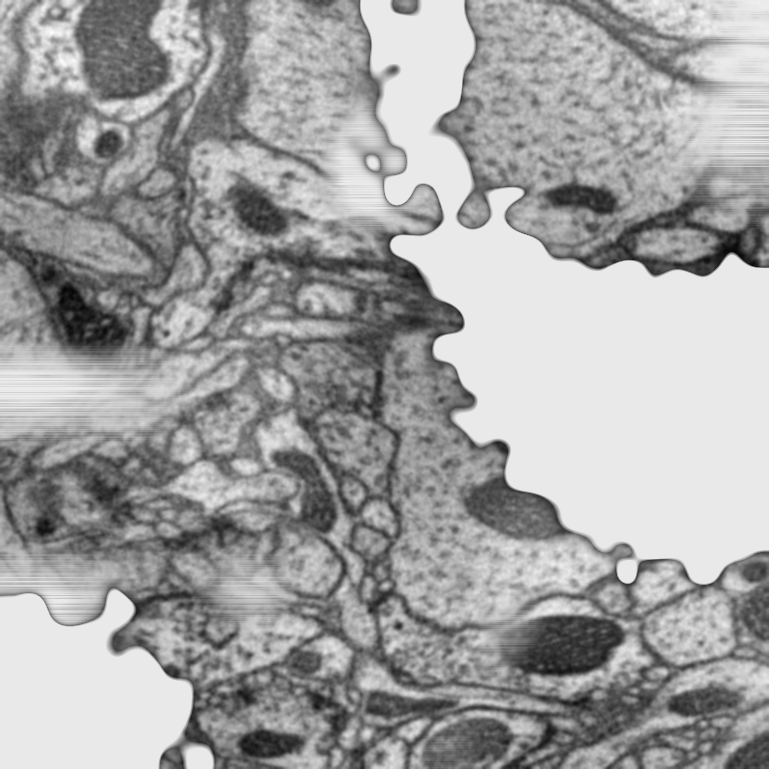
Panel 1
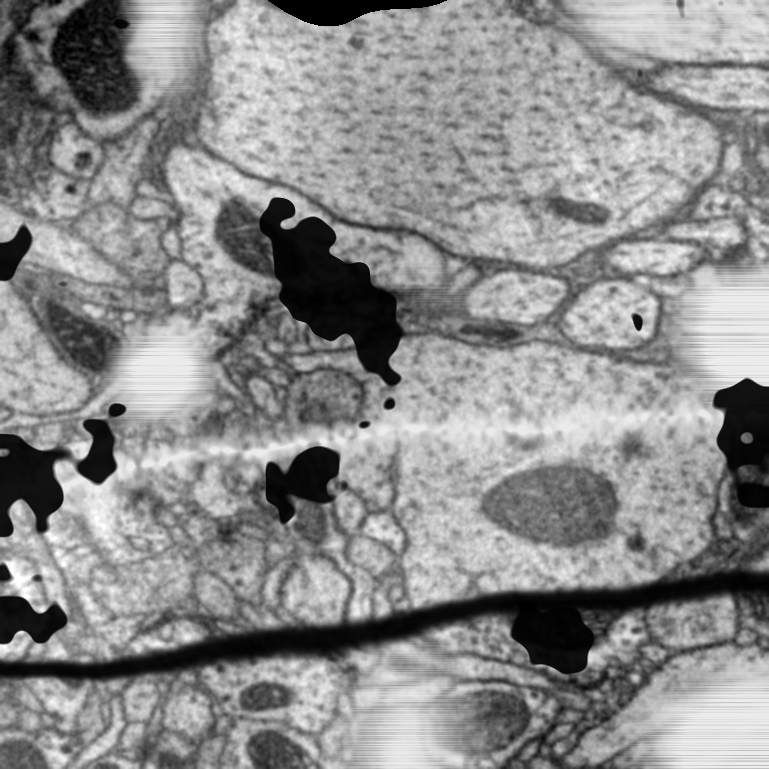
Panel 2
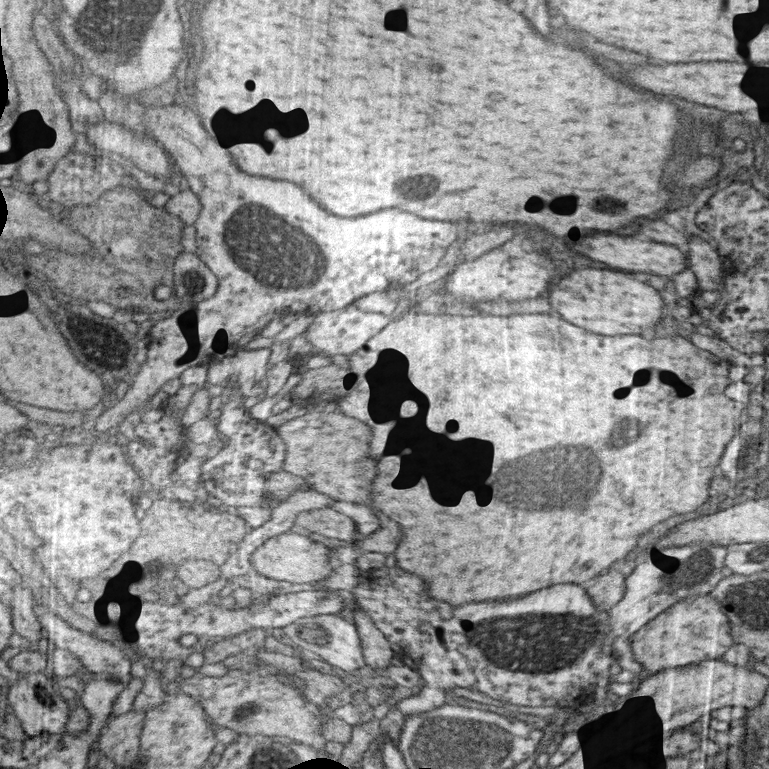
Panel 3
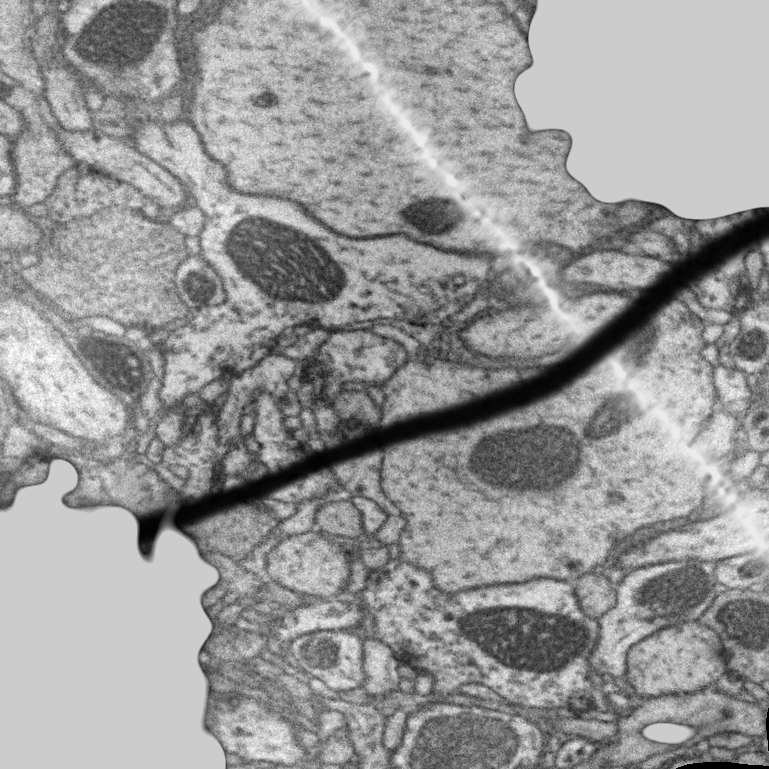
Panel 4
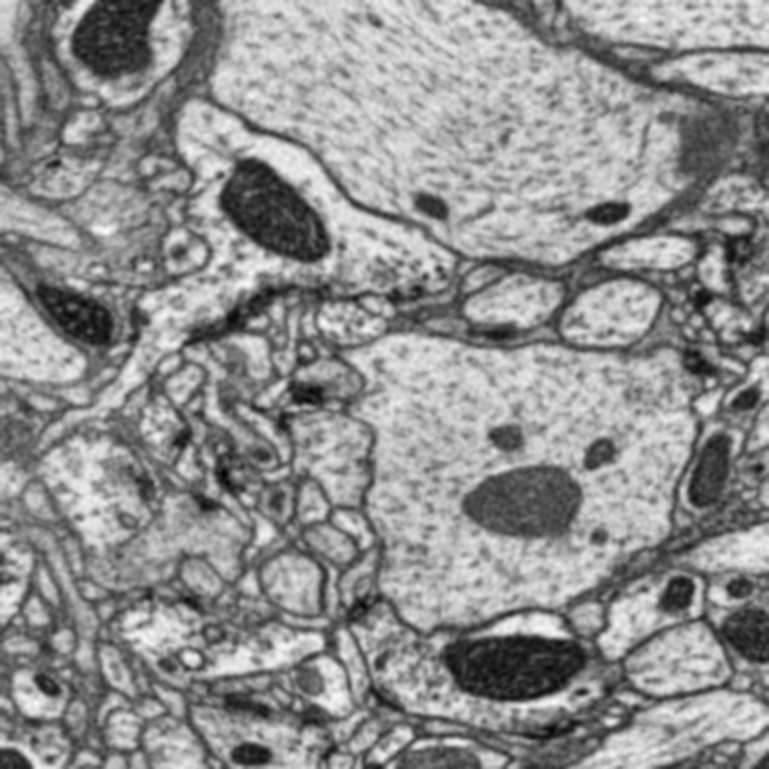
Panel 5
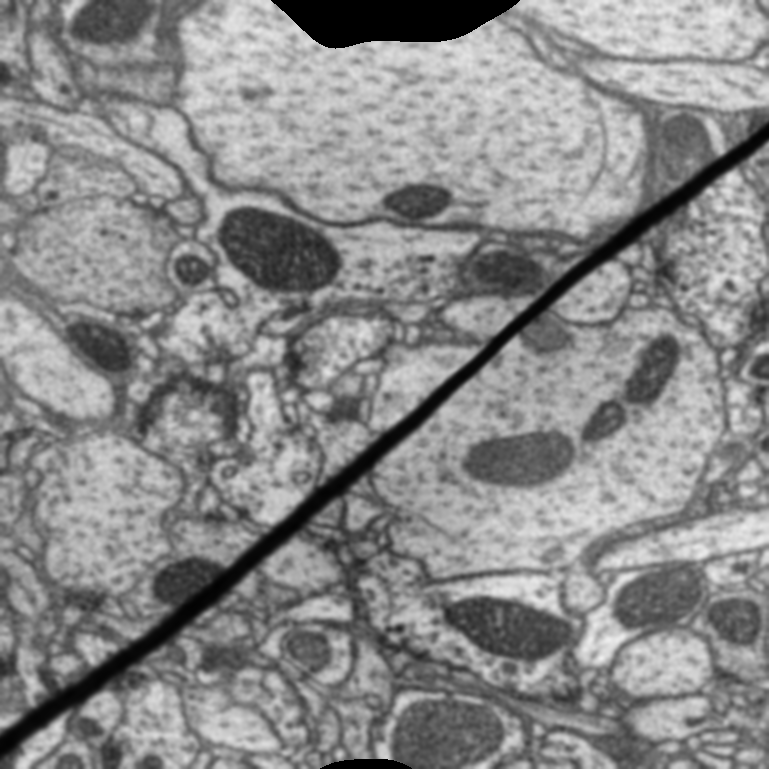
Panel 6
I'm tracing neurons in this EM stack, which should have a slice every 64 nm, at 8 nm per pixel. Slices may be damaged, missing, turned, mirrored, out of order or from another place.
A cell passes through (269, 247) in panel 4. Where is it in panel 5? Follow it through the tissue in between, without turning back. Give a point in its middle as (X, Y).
(278, 213)

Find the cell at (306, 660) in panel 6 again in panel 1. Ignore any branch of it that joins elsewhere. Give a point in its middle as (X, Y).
(326, 657)

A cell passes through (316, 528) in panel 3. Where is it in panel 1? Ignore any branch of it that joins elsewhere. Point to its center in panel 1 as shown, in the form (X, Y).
(373, 545)

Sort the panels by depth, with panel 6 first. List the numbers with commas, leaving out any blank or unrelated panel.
6, 4, 3, 5, 2, 1

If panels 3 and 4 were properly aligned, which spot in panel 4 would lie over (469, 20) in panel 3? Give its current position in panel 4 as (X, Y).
(466, 19)

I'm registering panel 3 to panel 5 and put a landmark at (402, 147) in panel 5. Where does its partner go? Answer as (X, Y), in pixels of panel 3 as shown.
(393, 144)

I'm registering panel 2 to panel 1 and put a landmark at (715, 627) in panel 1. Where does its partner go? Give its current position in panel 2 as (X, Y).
(722, 604)

